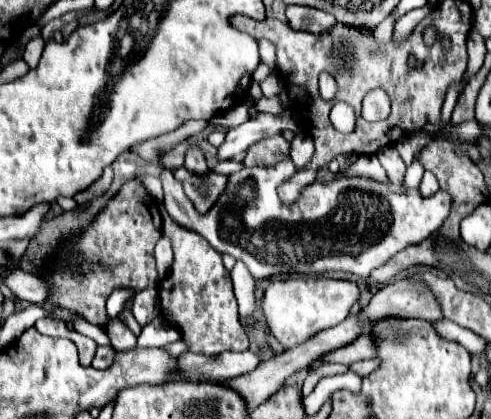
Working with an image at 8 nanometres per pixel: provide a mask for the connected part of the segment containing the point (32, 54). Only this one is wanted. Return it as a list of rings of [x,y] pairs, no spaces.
[[[42,37],[30,39],[28,45],[26,45],[26,49],[24,49],[26,57],[30,57],[30,59],[24,59],[24,61],[26,61],[30,67],[36,67],[36,65],[38,65],[38,59],[36,59],[36,57],[40,57],[42,49],[44,49],[44,39],[42,39]]]

